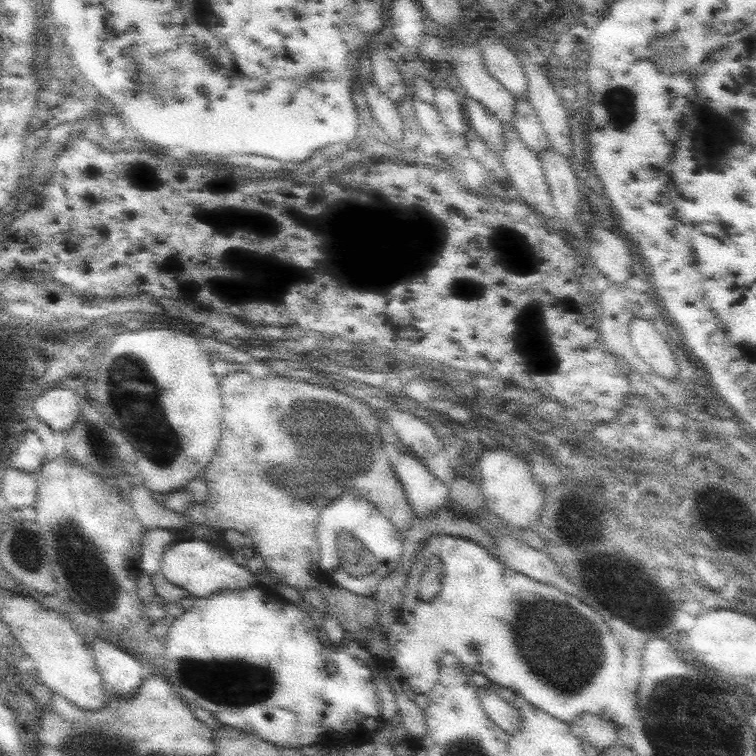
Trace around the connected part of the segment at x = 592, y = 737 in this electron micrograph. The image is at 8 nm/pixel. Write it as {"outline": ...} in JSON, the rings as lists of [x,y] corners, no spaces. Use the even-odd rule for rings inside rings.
{"outline":[[[583,712],[577,720],[585,732],[585,744],[597,748],[597,752],[605,752],[619,740],[619,726],[611,720],[603,720],[603,716]]]}

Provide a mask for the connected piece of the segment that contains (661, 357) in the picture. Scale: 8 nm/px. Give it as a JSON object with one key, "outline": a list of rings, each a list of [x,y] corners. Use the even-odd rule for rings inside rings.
{"outline":[[[633,318],[631,324],[631,344],[635,348],[635,352],[659,374],[663,374],[663,378],[673,378],[673,374],[677,374],[677,364],[673,358],[671,348],[667,346],[667,342],[655,332],[653,324],[641,318]]]}

